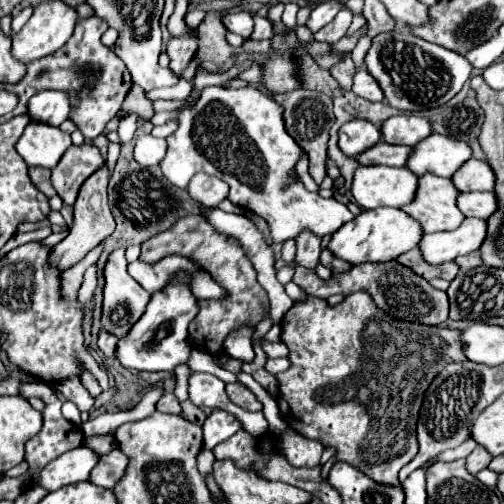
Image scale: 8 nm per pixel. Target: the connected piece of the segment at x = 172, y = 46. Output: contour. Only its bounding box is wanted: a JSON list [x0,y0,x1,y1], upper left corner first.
[166,38,196,78]

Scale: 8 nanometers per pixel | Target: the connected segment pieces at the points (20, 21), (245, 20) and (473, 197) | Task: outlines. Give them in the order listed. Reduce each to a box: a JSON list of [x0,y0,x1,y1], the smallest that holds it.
[[12,6,34,32],[224,10,254,38],[458,192,496,216]]

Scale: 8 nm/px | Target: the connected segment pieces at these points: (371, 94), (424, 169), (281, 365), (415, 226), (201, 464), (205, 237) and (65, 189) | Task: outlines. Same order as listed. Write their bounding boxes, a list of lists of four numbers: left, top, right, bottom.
[[352,70,384,102],[406,134,472,178],[264,358,290,374],[328,208,422,262],[198,450,214,480],[140,216,270,356],[52,144,104,206]]

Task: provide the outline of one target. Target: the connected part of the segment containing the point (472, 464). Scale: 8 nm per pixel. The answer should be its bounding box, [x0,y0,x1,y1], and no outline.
[466,446,492,476]

